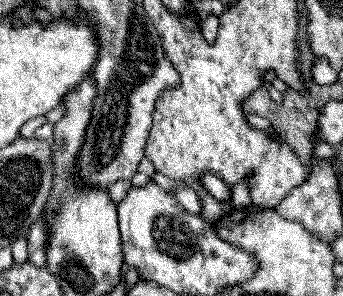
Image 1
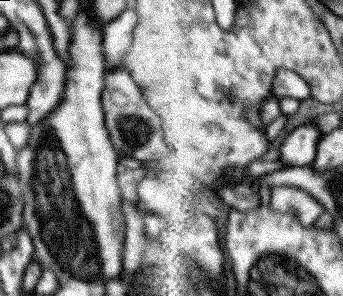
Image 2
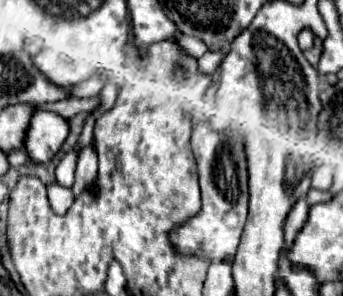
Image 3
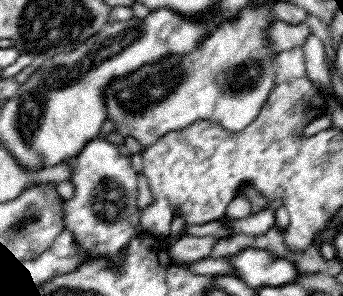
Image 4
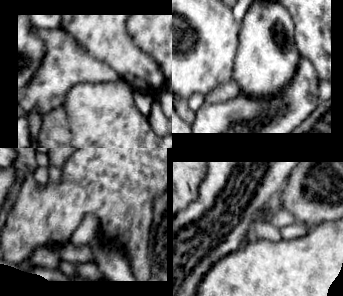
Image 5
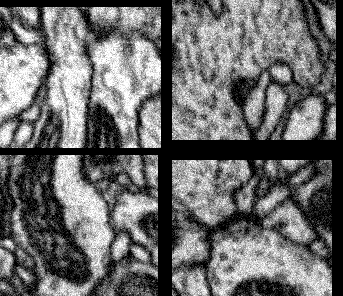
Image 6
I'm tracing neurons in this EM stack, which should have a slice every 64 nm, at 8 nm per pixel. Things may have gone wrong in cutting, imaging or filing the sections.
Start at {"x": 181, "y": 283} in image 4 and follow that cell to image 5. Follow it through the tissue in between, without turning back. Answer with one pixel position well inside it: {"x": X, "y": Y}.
{"x": 65, "y": 63}

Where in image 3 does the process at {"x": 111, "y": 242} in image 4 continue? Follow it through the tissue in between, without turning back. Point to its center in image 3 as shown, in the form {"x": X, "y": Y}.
{"x": 173, "y": 76}

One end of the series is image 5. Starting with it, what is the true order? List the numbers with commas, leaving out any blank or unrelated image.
5, 1, 4, 6, 3, 2

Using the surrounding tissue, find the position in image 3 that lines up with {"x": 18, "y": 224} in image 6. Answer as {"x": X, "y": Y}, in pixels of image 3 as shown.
{"x": 312, "y": 93}

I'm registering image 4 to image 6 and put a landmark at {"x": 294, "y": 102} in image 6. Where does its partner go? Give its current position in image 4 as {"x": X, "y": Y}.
{"x": 265, "y": 245}

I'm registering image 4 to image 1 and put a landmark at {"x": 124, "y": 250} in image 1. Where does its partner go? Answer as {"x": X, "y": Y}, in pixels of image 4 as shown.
{"x": 66, "y": 162}

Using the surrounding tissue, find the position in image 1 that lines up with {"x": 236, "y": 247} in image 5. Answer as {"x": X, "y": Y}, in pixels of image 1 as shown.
{"x": 89, "y": 84}

